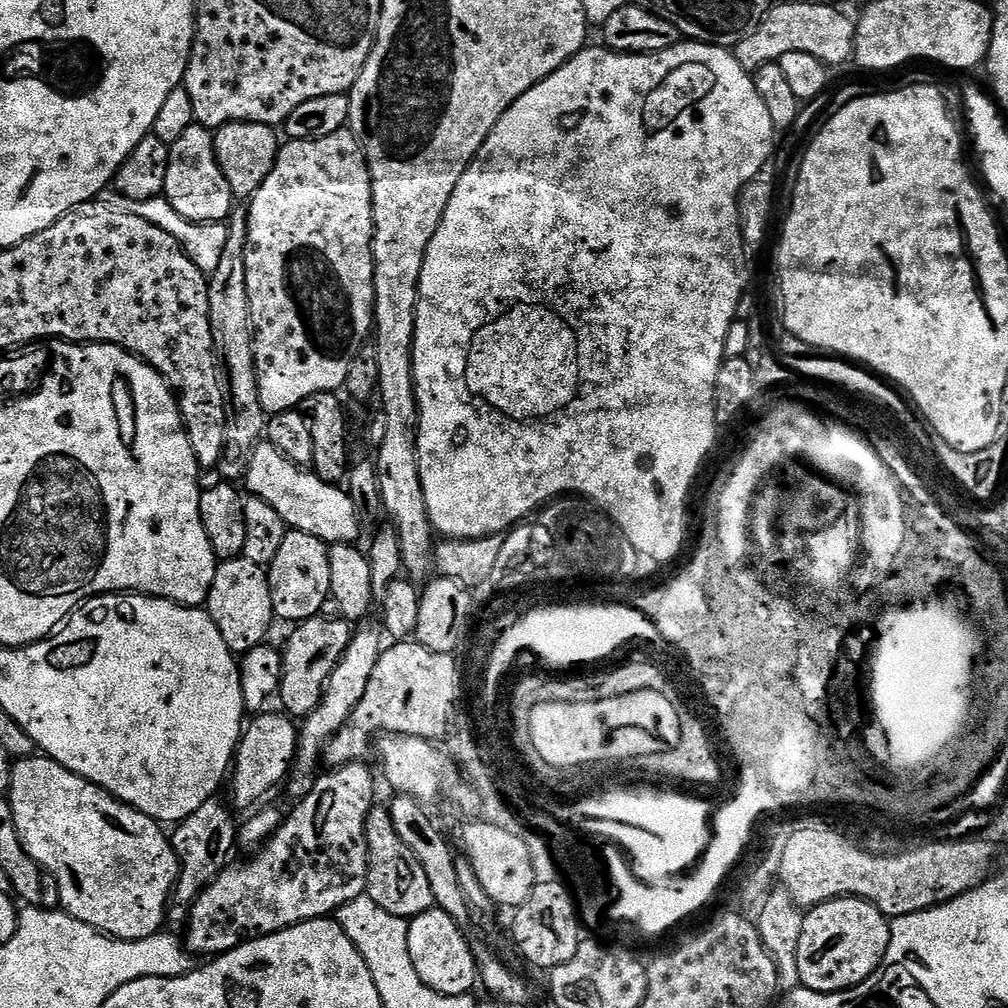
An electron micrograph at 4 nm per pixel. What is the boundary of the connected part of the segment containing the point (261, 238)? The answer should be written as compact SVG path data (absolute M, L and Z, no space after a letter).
M347 127L338 130L334 134L330 134L330 138L318 138L317 140L288 140L280 149L280 153L276 156L274 166L270 170L270 174L266 174L266 182L262 182L262 186L250 198L252 210L247 211L248 217L248 245L246 246L246 254L244 261L246 262L246 290L250 298L250 314L252 315L252 327L254 329L254 343L256 346L256 377L258 378L258 394L260 401L264 407L265 413L269 417L277 416L280 412L291 412L299 409L303 405L306 398L310 398L319 392L336 392L343 389L347 382L347 375L350 371L350 364L357 357L358 352L362 350L364 344L369 343L370 337L374 332L374 321L376 319L376 299L374 298L374 274L376 267L374 266L374 258L372 257L372 235L376 227L374 226L374 210L372 209L372 175L368 169L368 160L364 157L364 149L360 146L360 139L356 137L356 133Z

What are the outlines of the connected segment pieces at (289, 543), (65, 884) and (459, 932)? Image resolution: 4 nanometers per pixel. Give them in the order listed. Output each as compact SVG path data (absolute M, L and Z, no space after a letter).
M288 531L274 562L266 568L272 595L272 611L277 621L299 622L320 615L322 602L330 599L332 594L328 549L329 545L314 538L314 534Z
M43 754L28 756L25 760L16 760L12 765L12 787L6 793L8 805L12 808L16 829L20 835L20 841L25 850L38 862L45 873L50 874L51 879L60 892L60 908L76 920L86 922L91 928L103 932L105 936L111 936L118 940L141 940L156 935L165 927L170 901L176 891L176 879L180 877L180 860L176 857L176 851L172 845L169 833L161 825L157 824L146 814L134 810L129 804L123 804L115 796L111 796L105 788L97 784L91 784L86 778L66 770L58 762L49 760Z
M435 906L408 920L410 962L414 962L418 978L422 978L430 990L438 990L438 994L466 996L473 991L472 987L477 987L476 959L469 937L464 937L464 931L461 925L454 922L454 918L450 918L450 914Z

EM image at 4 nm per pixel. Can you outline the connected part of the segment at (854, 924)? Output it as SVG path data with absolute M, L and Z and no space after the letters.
M843 896L818 904L805 915L802 922L802 938L798 938L798 974L803 987L815 992L845 992L860 984L880 967L882 958L890 946L892 926L889 917L878 910L876 904L857 896Z

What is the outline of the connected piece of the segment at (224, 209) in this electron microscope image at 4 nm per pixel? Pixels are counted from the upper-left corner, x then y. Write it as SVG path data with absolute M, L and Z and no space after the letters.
M194 123L190 130L182 133L182 138L174 142L168 149L170 162L166 168L166 182L164 183L163 197L182 214L182 218L190 218L190 222L199 224L219 224L227 221L234 211L232 205L232 192L234 196L233 181L226 174L222 174L222 166L216 157L216 138L213 129L203 128L201 124Z

